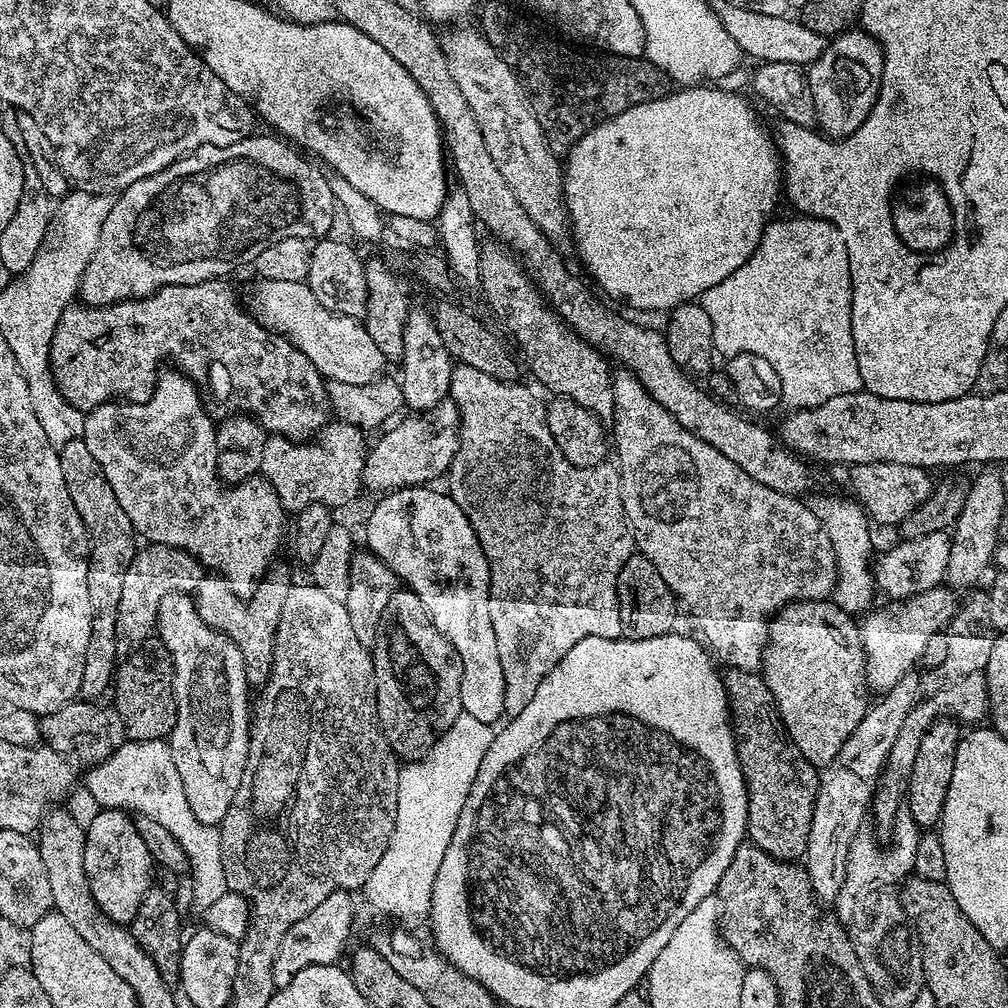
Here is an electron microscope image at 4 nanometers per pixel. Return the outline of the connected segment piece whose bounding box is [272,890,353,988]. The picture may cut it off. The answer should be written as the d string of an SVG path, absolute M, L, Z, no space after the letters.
M348 890L330 894L330 898L314 906L306 918L298 918L298 922L286 930L286 938L282 938L278 946L278 958L274 958L272 983L276 988L287 988L294 974L305 966L335 964L341 959L339 956L344 952L344 943L352 932L352 896L353 893Z

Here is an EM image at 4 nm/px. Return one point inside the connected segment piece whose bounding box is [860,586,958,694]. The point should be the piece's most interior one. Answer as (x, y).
(894, 639)

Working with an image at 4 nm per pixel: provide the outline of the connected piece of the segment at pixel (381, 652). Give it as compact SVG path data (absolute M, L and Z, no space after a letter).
M397 590L390 602L386 602L386 614L382 616L376 647L371 649L371 653L376 675L376 705L380 729L386 734L388 745L397 757L415 757L431 748L462 714L462 662L454 646L432 621L432 615L422 604L422 598L418 598L418 594L410 590Z

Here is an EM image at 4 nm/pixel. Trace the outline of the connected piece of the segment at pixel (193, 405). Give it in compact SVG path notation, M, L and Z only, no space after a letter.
M180 370L161 371L158 378L166 378L164 410L150 408L149 400L145 404L99 404L85 415L82 438L98 466L102 466L102 474L106 474L110 490L114 490L118 506L126 510L137 537L149 544L165 544L189 552L205 569L223 576L236 594L247 598L273 567L272 559L284 540L284 507L269 480L249 478L235 486L222 483L216 471L217 425L200 401L201 389Z

